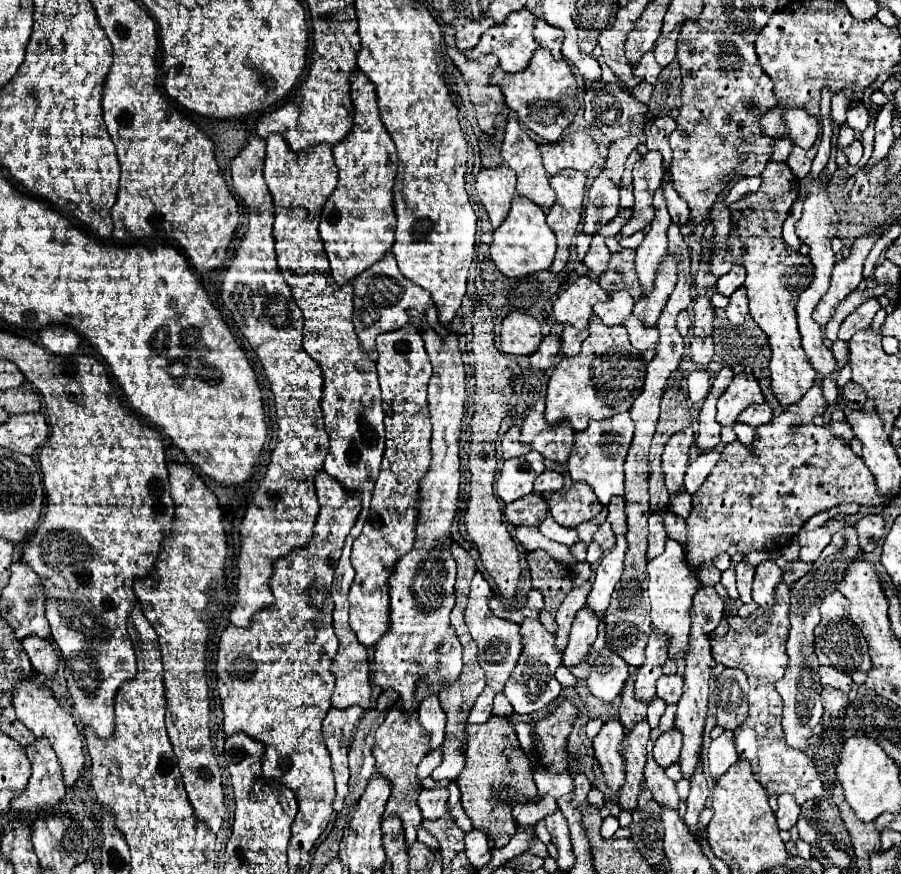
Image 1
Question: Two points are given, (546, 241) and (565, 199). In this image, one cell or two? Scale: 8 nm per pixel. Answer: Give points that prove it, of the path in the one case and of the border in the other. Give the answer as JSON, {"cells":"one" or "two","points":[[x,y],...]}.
{"cells":"two","points":[[547,213],[548,226],[552,229],[552,232],[554,232],[557,238],[556,255],[554,261],[552,262],[552,266],[550,266],[549,270]]}

